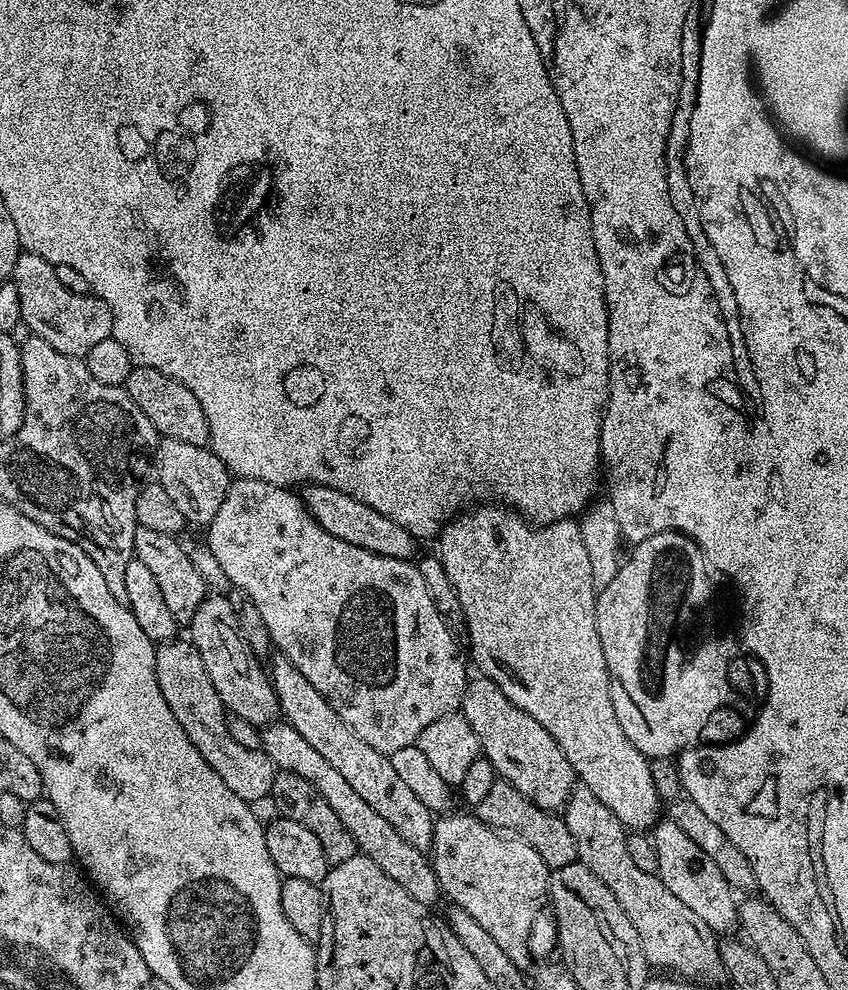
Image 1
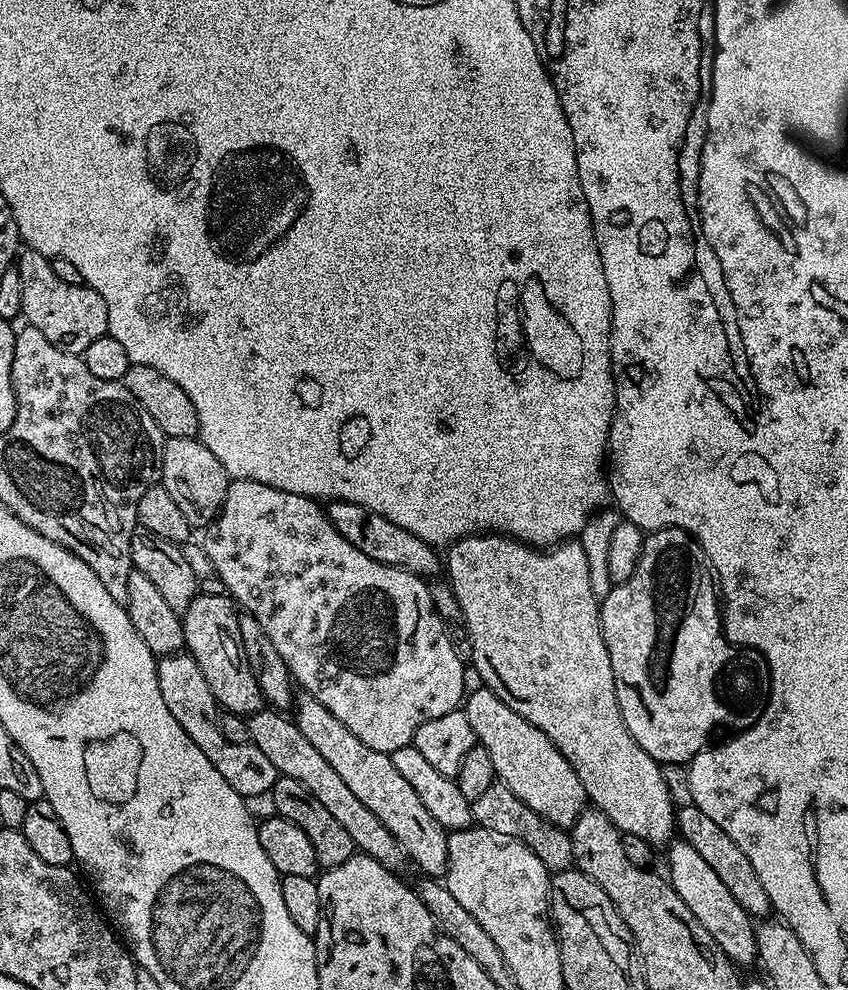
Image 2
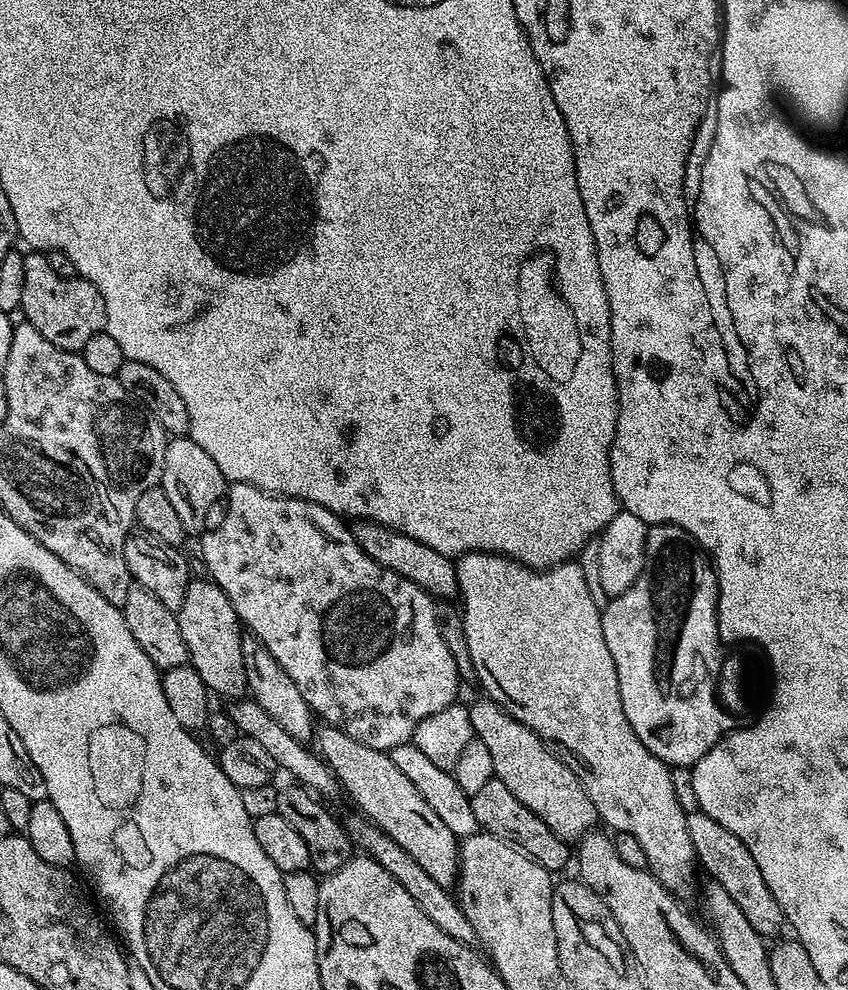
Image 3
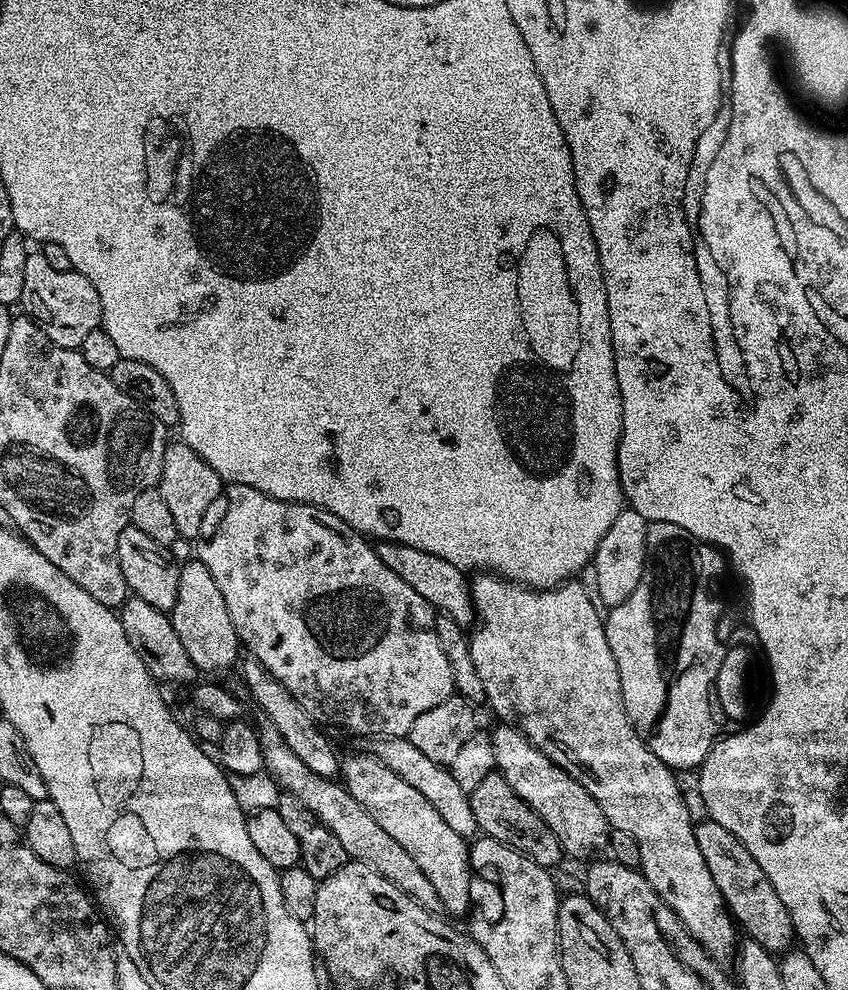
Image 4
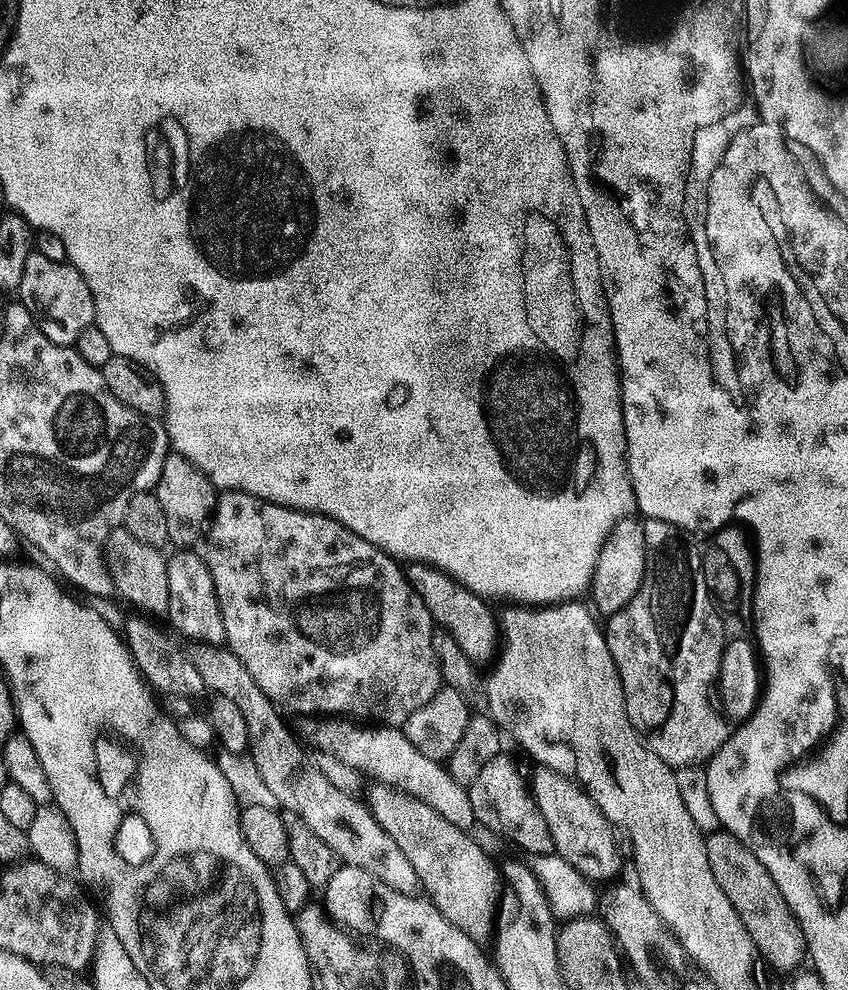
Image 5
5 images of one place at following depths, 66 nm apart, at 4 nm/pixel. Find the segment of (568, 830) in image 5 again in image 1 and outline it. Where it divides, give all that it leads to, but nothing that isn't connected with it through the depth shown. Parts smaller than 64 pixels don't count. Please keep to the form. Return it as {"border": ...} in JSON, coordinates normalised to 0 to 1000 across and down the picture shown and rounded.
{"border":[[[553,686],[548,690],[545,722],[550,729],[554,729],[554,737],[559,737],[564,745],[570,767],[580,771],[588,787],[599,788],[601,794],[620,802],[625,810],[647,818],[664,817],[682,792],[679,780],[667,762],[663,762],[658,749],[653,749],[653,745],[649,745],[649,741],[644,741],[620,717],[611,717],[611,713],[587,697],[584,689],[565,686]]]}

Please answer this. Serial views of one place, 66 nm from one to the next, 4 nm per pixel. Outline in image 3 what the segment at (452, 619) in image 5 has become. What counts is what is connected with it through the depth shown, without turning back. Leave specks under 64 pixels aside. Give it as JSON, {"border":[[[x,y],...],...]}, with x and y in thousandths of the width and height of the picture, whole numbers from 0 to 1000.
{"border":[[[420,525],[414,530],[415,541],[427,552],[427,556],[438,566],[446,568],[455,576],[465,576],[474,584],[488,588],[499,598],[519,608],[528,608],[542,597],[538,566],[526,560],[517,560],[512,552],[502,552],[502,547],[493,547],[493,543],[483,543],[463,533],[443,529],[440,525]]]}

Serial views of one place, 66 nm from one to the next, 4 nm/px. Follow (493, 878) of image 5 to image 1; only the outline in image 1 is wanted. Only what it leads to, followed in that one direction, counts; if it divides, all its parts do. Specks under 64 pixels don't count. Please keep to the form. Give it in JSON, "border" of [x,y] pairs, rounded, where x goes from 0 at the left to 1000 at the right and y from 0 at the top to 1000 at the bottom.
{"border":[[[329,661],[322,662],[320,667],[318,682],[330,709],[330,723],[413,790],[419,801],[442,821],[450,822],[485,855],[504,862],[509,856],[512,821],[498,814],[498,810],[493,810],[493,802],[488,802],[488,798],[474,790],[473,784],[465,779],[461,767],[454,761],[441,758],[441,754],[432,754],[432,749],[417,741],[413,732],[399,725],[394,713],[389,713],[389,709],[384,709],[384,705],[380,705],[380,701],[375,701],[366,689],[361,689],[356,677],[351,677],[347,669]]]}

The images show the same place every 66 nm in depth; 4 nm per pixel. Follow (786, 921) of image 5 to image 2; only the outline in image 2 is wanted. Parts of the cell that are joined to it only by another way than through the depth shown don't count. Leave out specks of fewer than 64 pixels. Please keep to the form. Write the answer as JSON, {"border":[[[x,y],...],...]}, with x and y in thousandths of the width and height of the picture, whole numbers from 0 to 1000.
{"border":[[[803,812],[798,815],[797,840],[810,848],[814,855],[823,859],[838,878],[851,887],[853,894],[861,899],[867,910],[886,926],[895,927],[895,925],[912,920],[903,899],[899,899],[899,890],[895,889],[894,883],[889,883],[889,875],[884,875],[884,867],[880,867],[880,863],[875,863],[870,851],[866,851],[866,846],[861,846],[861,842],[856,842],[856,838],[851,838],[851,834],[847,834],[847,830],[833,826],[833,822],[828,822],[828,818],[821,812]]]}

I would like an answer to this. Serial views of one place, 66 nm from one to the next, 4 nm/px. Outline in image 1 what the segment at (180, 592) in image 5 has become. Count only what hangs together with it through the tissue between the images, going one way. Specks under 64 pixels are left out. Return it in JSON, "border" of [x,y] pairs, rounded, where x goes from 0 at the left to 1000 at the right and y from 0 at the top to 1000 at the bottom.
{"border":[[[242,601],[238,612],[229,618],[224,631],[224,647],[237,662],[238,670],[248,683],[248,689],[257,699],[257,705],[272,722],[290,725],[290,729],[315,733],[330,723],[328,701],[321,692],[320,682],[309,672],[308,664],[298,663],[288,641],[281,636],[281,624],[276,624],[276,612],[268,601]]]}

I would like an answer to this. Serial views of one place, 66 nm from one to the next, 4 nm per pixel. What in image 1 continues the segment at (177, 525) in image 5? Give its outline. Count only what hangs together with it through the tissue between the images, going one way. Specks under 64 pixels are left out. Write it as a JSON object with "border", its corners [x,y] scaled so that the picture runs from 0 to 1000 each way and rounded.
{"border":[[[190,443],[186,462],[186,488],[200,498],[200,504],[215,515],[223,530],[244,531],[257,519],[262,503],[267,503],[271,478],[245,451],[224,451],[224,446]]]}

